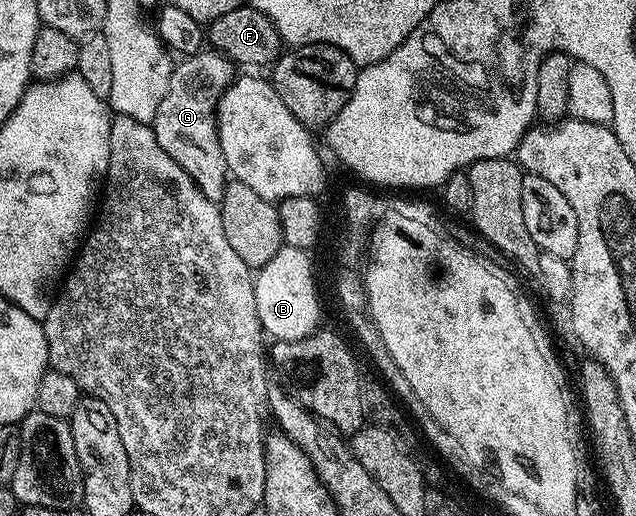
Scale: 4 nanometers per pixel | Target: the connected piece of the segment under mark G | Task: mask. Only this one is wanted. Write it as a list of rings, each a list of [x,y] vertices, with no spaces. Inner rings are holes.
[[[214,50],[192,52],[180,60],[183,61],[172,67],[165,98],[161,98],[161,106],[157,106],[153,121],[157,142],[161,142],[161,148],[169,158],[190,174],[205,198],[218,202],[223,199],[229,173],[219,141],[217,101],[233,79],[233,64],[222,52]]]

